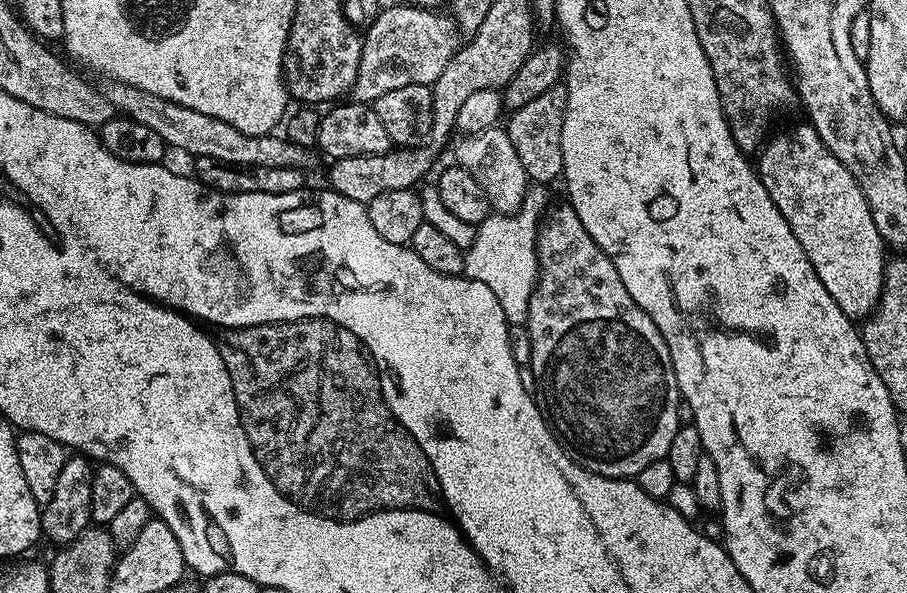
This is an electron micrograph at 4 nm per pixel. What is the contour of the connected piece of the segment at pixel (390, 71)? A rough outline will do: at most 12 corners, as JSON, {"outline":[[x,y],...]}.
{"outline":[[407,2],[363,33],[350,93],[371,104],[431,85],[462,44],[456,21]]}

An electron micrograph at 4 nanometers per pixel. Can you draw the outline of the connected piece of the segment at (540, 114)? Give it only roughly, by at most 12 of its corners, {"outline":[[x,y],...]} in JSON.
{"outline":[[568,85],[511,113],[506,131],[529,181],[561,179]]}

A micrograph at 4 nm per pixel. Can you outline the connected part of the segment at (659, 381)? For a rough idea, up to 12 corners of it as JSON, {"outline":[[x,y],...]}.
{"outline":[[571,204],[537,230],[540,411],[639,477],[682,423],[670,350]]}

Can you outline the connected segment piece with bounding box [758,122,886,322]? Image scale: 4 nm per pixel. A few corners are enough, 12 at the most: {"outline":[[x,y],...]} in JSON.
{"outline":[[811,124],[759,153],[814,274],[853,321],[886,245],[854,174]]}

